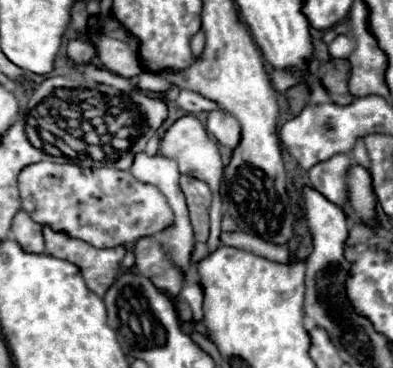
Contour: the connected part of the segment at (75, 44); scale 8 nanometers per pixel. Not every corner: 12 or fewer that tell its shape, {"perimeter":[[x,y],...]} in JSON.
{"perimeter":[[69,41],[67,53],[75,63],[89,63],[95,49],[89,41]]}

